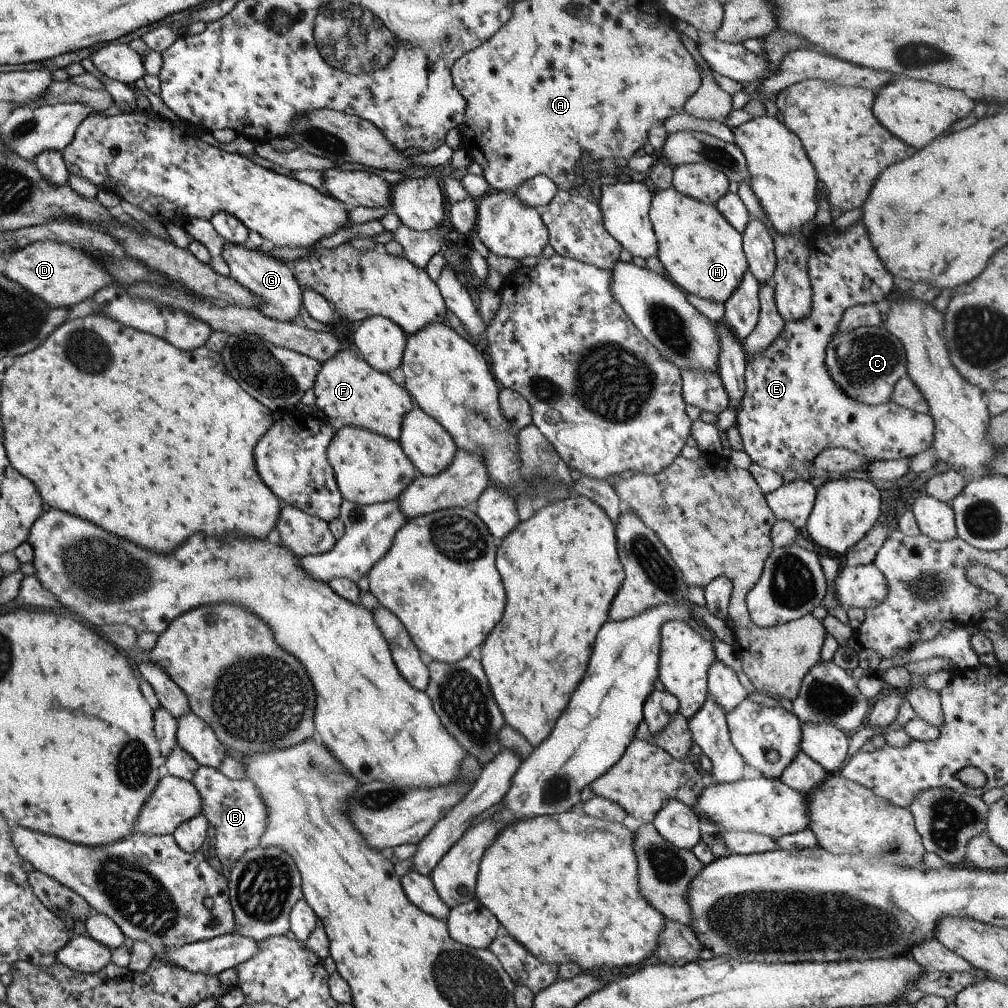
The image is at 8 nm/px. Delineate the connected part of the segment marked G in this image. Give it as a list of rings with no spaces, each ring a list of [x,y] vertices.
[[[245,242],[241,245],[225,244],[221,256],[229,267],[229,277],[235,279],[236,283],[251,291],[252,295],[260,300],[260,307],[257,310],[261,314],[281,322],[298,321],[299,308],[302,307],[301,288],[295,280],[290,266],[281,259],[270,257],[262,252]]]

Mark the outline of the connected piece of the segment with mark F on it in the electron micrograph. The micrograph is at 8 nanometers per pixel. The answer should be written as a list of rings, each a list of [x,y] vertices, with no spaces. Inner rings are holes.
[[[352,350],[337,351],[333,356],[320,363],[320,369],[315,375],[311,389],[315,398],[315,406],[323,412],[326,422],[334,431],[343,425],[353,425],[397,441],[400,433],[401,419],[414,406],[413,400],[405,388],[397,385],[387,373],[380,373],[371,368],[359,356],[359,353]]]

